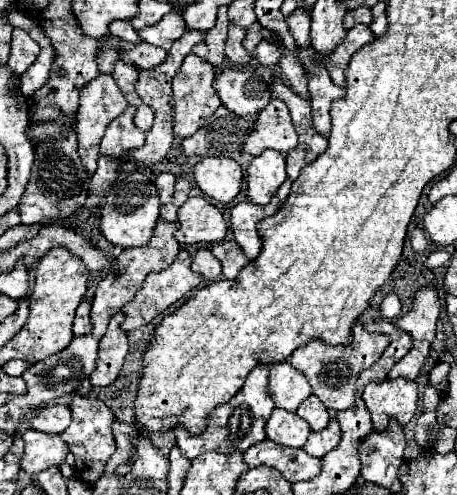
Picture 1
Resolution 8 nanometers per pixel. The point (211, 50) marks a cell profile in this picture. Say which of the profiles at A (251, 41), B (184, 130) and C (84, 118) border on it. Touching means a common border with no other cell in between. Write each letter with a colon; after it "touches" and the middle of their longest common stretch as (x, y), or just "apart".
A: apart
B: touches (204, 61)
C: apart

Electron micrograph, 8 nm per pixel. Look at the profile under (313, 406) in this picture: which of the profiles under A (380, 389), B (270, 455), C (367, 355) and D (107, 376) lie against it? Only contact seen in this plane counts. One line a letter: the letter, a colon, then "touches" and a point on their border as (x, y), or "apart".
A: apart
B: apart
C: touches (320, 400)
D: apart

